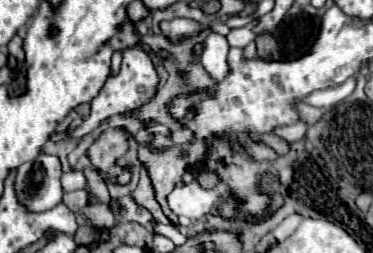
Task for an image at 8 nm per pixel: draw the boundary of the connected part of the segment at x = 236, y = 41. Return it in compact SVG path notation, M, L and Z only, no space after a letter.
M252 19L247 25L237 29L231 29L230 33L226 36L228 43L231 47L246 47L249 43L253 42L256 34L253 32L253 27L257 24L256 19Z

